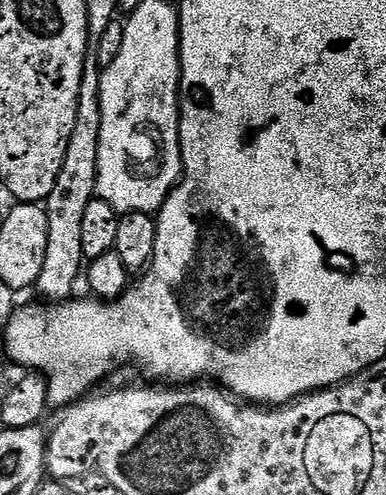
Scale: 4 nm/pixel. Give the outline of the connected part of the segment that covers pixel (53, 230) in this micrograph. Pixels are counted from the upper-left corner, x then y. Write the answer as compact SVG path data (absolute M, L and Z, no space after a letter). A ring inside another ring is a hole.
M95 50L84 56L82 86L78 94L78 114L74 118L74 130L66 146L66 158L62 158L62 170L58 170L58 182L50 190L46 201L50 234L46 234L46 258L42 261L42 274L38 274L35 291L40 291L45 301L63 302L73 299L76 279L81 279L86 261L82 254L82 214L96 196L98 178L98 134L102 128L100 109L100 73L102 69Z

